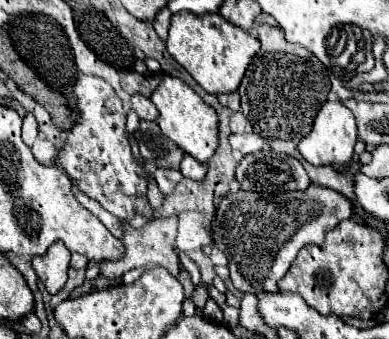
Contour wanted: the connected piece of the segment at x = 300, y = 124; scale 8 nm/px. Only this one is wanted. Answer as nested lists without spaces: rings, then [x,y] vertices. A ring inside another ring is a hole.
[[[258,25],[256,27],[258,29],[258,41],[260,41],[260,51],[254,55],[254,59],[250,61],[250,65],[248,65],[248,69],[246,69],[246,75],[244,75],[244,79],[242,79],[242,83],[240,83],[240,87],[238,87],[238,93],[240,93],[240,97],[242,97],[242,113],[248,117],[248,121],[252,123],[252,127],[254,127],[254,131],[262,137],[262,139],[266,139],[268,141],[268,145],[274,149],[274,151],[278,151],[278,153],[288,153],[288,155],[292,155],[292,157],[296,157],[296,159],[300,159],[302,163],[304,163],[304,169],[306,169],[306,173],[310,175],[310,179],[312,179],[312,183],[318,183],[318,185],[322,185],[322,187],[332,187],[332,189],[336,189],[336,191],[340,191],[342,195],[346,195],[352,203],[356,203],[354,201],[354,197],[352,197],[352,175],[350,173],[340,173],[340,171],[336,171],[336,169],[332,169],[332,167],[312,167],[310,163],[306,163],[304,159],[302,159],[302,155],[298,153],[298,143],[300,143],[300,139],[306,135],[306,133],[310,133],[310,129],[312,129],[312,123],[314,123],[314,117],[316,117],[316,113],[318,113],[318,109],[326,103],[326,99],[328,99],[328,93],[330,93],[330,81],[328,81],[328,71],[326,71],[326,67],[322,65],[322,61],[318,59],[318,57],[314,57],[308,49],[304,49],[302,45],[292,45],[292,43],[288,43],[286,39],[284,39],[284,33],[282,33],[282,29],[280,27],[270,27],[270,25]]]

